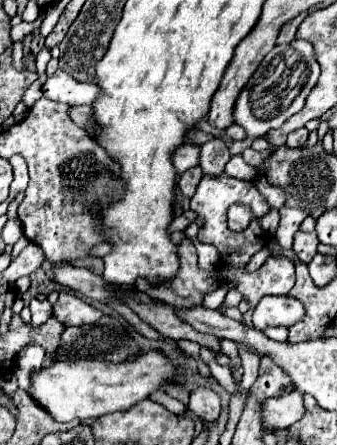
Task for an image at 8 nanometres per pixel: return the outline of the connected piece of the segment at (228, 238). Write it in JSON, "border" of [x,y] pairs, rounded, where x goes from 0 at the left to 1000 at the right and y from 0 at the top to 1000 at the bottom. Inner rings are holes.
{"border":[[[653,391],[641,400],[599,396],[599,404],[588,413],[588,427],[570,440],[570,472],[588,476],[588,485],[605,499],[593,508],[593,521],[588,521],[582,535],[588,535],[588,544],[641,553],[641,562],[653,566],[653,584],[659,584],[659,611],[671,616],[659,638],[665,643],[688,638],[688,647],[706,647],[706,656],[724,665],[724,674],[742,683],[742,692],[754,692],[795,661],[831,665],[831,661],[861,656],[861,647],[872,643],[872,584],[861,584],[861,580],[795,580],[766,602],[766,611],[736,611],[730,598],[736,598],[742,580],[766,562],[783,557],[783,517],[766,508],[766,494],[748,494],[736,503],[736,512],[718,517],[718,521],[682,517],[671,472],[688,458],[736,463],[748,472],[748,481],[760,481],[760,490],[772,490],[777,481],[789,481],[801,472],[795,458],[783,454],[783,445],[766,436],[766,427],[742,409],[706,404],[706,400],[688,400],[688,396],[671,396],[671,391]]]}

